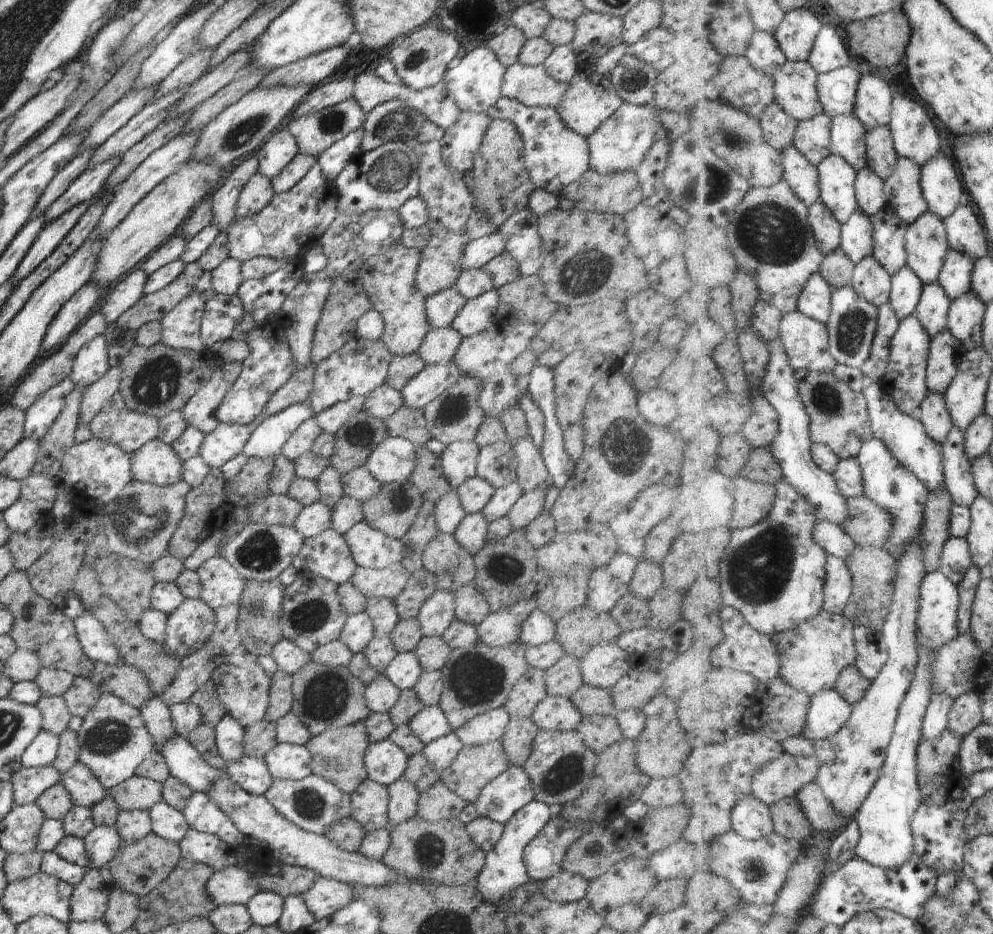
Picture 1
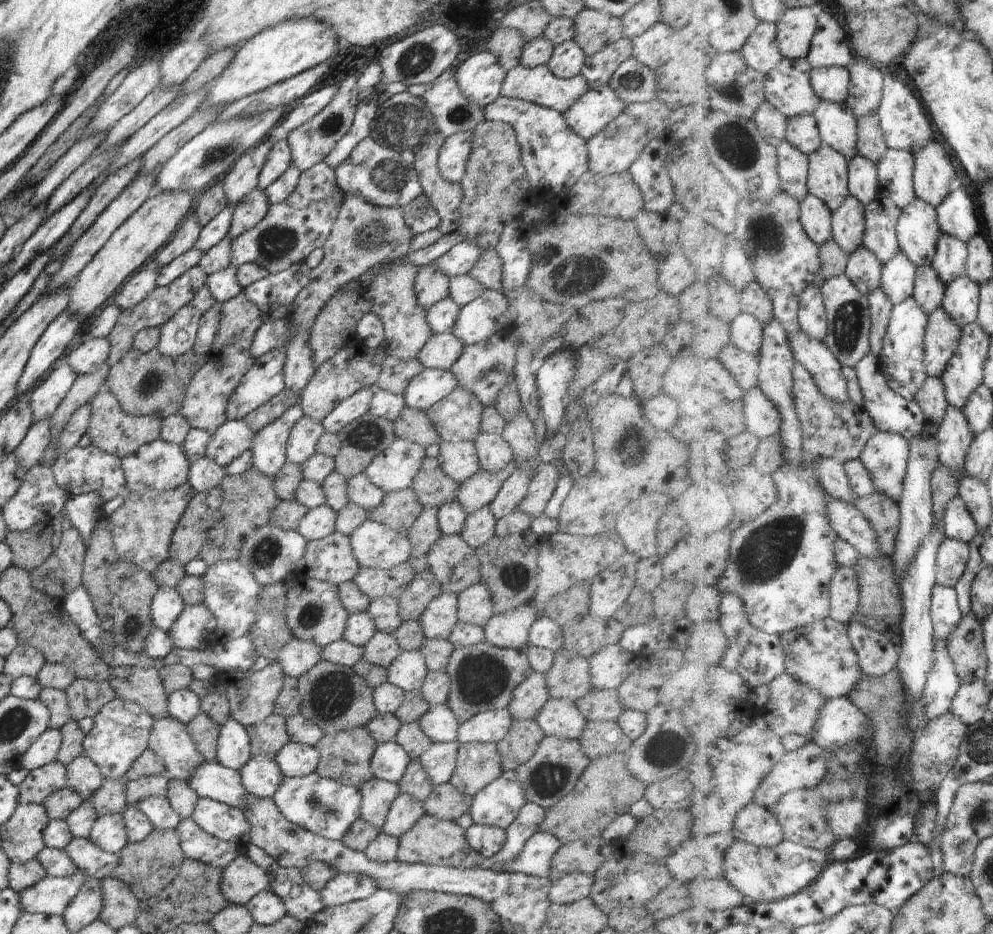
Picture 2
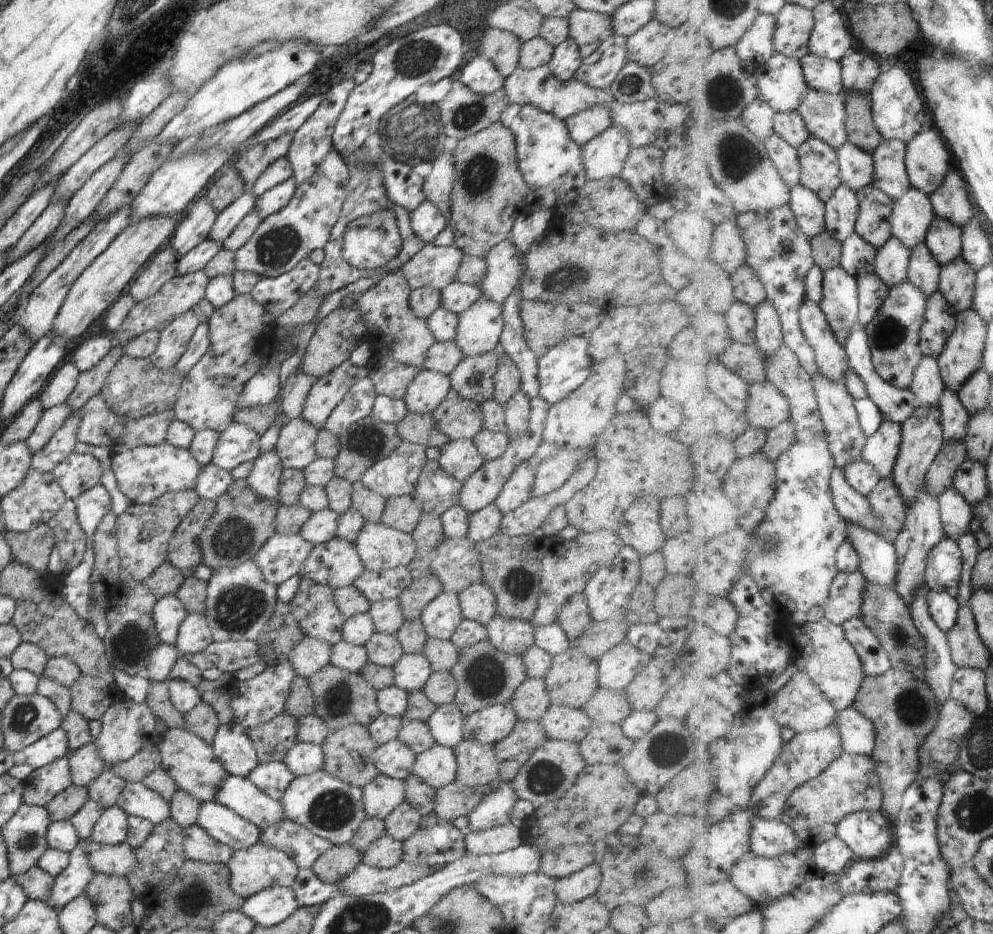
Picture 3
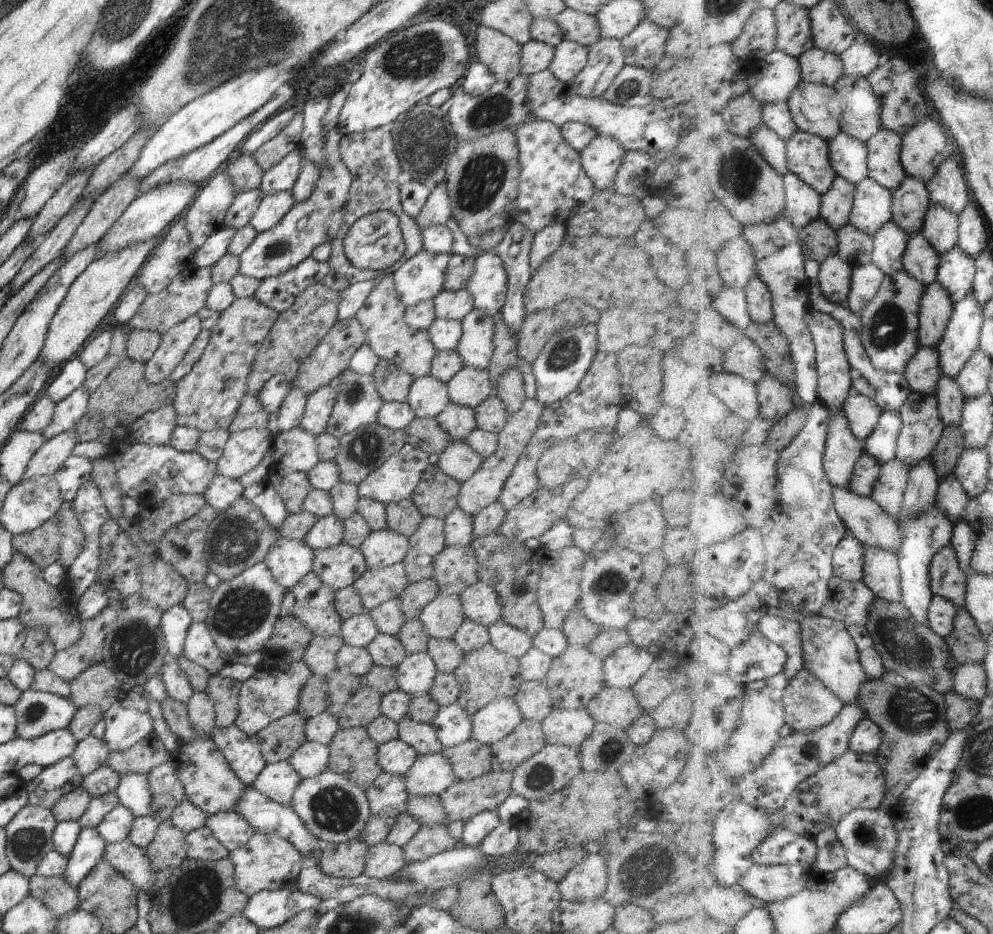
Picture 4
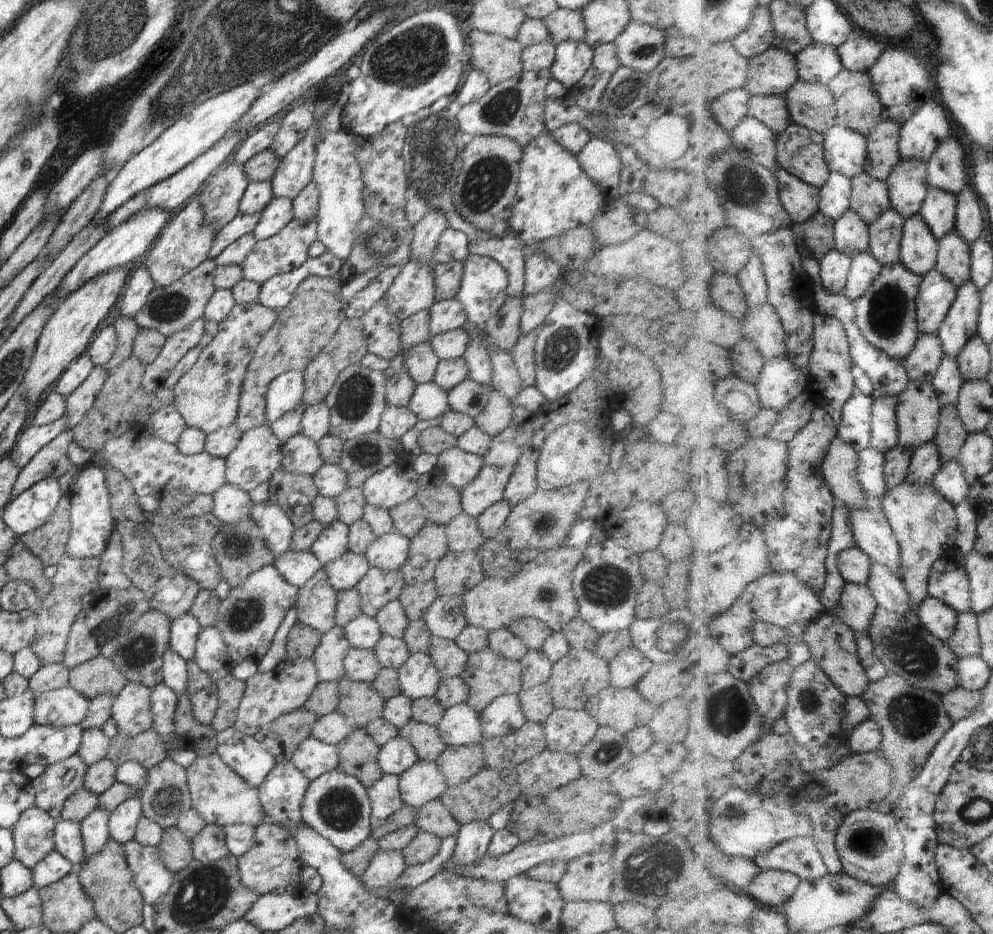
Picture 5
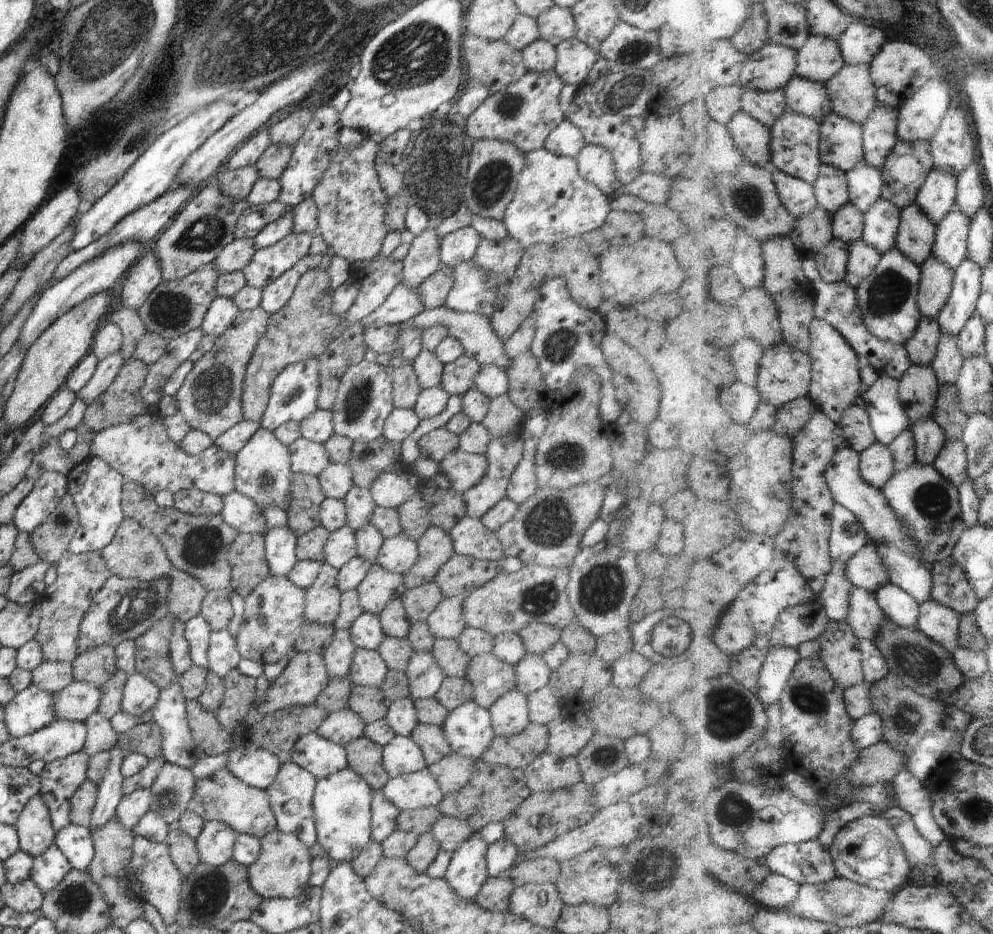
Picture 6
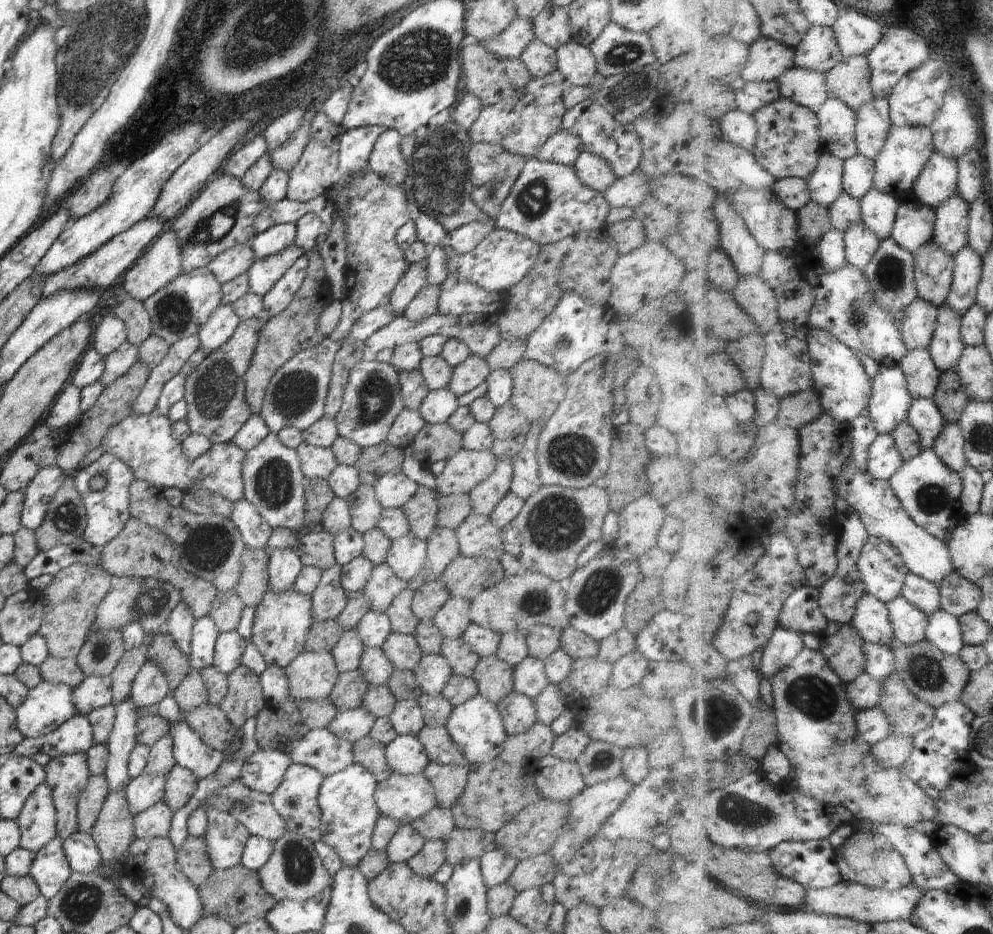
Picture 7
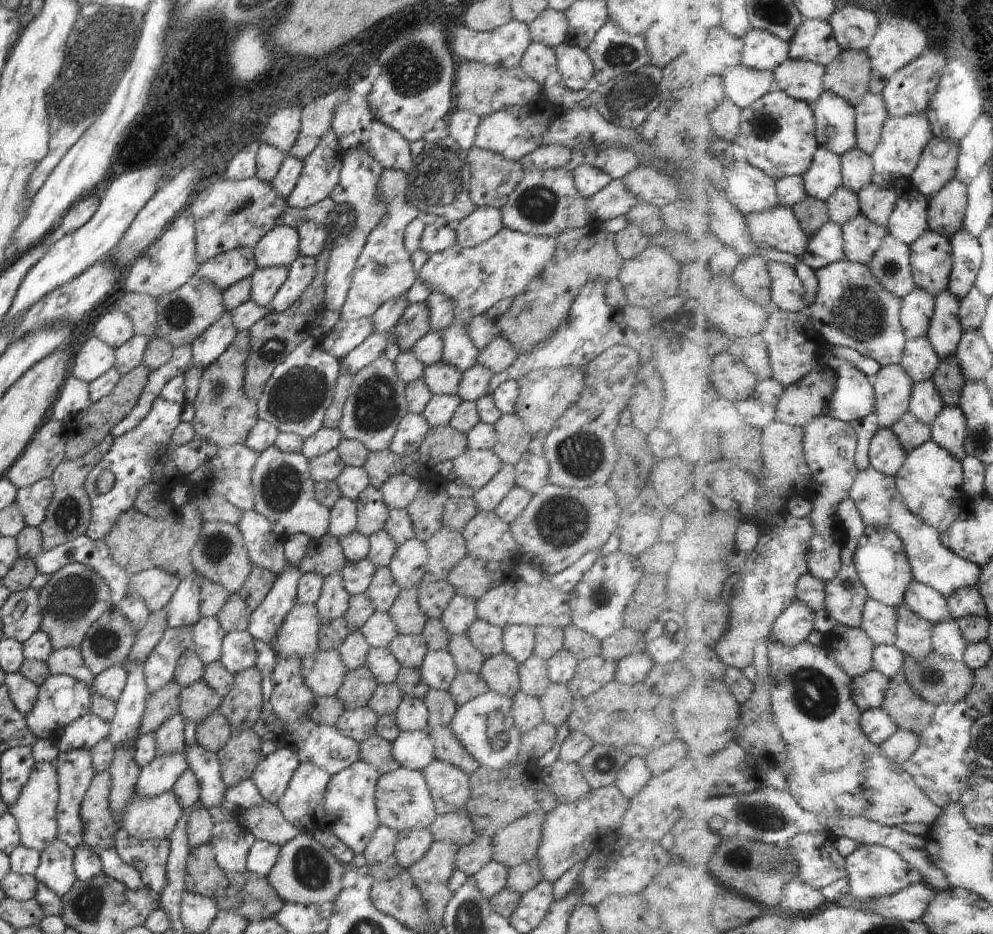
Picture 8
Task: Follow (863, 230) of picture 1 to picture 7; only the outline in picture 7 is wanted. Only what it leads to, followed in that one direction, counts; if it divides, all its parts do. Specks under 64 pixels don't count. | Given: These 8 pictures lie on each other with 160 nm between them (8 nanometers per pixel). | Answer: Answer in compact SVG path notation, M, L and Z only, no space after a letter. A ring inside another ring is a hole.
M822 153L818 170L808 180L813 200L831 207L846 191L844 174L844 160Z

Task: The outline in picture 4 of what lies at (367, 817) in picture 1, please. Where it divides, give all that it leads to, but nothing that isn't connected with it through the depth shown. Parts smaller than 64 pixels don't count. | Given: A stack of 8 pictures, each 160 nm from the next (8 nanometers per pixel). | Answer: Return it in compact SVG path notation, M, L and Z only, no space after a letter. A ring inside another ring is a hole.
M382 772L365 794L373 816L393 818L407 810L409 795L402 776Z

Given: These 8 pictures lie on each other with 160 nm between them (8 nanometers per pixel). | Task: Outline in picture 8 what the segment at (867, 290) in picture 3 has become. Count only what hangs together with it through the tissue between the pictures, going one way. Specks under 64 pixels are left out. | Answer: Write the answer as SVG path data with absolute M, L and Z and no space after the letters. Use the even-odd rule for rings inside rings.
M864 214L845 224L843 228L847 258L868 266L873 263L874 257L885 243L886 236L890 234L888 226L876 224Z

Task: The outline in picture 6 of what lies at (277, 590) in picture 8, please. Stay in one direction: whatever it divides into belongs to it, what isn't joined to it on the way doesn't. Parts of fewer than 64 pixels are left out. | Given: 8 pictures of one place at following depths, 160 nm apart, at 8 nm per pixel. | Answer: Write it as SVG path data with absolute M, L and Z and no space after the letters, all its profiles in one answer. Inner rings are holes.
M265 526L262 535L265 541L265 558L271 575L287 577L296 565L297 538L287 527L269 528Z

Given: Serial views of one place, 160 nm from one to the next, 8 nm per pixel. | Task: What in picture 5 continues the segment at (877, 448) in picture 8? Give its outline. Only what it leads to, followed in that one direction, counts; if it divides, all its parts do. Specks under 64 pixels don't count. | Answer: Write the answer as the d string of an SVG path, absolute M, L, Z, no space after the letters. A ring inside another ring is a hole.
M872 448L862 452L862 464L860 464L862 484L874 498L882 498L886 494L886 480L884 480L886 470L884 468L886 468L884 454L880 454L878 450L872 450Z

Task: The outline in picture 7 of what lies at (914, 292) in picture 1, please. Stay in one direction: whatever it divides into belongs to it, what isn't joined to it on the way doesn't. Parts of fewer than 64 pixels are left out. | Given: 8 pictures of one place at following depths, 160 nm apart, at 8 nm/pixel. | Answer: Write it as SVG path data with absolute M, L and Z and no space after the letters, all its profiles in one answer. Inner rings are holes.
M878 188L870 191L862 200L863 221L882 241L893 236L897 226L901 200L892 193Z

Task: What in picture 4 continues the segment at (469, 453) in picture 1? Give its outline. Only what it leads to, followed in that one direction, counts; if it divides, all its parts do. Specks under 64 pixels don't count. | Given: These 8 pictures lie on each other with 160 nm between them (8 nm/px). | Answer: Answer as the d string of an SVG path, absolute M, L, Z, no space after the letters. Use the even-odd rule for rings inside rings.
M454 441L436 459L435 464L452 480L459 484L466 482L484 460L464 441Z

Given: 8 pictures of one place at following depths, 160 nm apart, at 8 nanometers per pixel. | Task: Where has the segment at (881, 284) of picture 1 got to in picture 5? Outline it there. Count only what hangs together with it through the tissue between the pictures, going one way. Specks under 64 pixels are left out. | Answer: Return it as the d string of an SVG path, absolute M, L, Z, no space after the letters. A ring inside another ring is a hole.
M850 210L836 224L838 248L848 256L858 256L870 252L870 228L855 212Z

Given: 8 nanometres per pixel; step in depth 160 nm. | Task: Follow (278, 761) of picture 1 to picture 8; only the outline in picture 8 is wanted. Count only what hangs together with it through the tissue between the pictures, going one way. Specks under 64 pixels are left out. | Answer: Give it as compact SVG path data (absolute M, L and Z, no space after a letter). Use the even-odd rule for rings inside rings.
M298 657L280 659L271 674L275 684L268 705L283 720L289 734L286 734L288 748L294 748L300 763L312 763L326 770L331 775L348 768L359 760L359 742L344 736L335 726L319 725L307 717L307 708L315 697L304 685L300 674L301 660Z

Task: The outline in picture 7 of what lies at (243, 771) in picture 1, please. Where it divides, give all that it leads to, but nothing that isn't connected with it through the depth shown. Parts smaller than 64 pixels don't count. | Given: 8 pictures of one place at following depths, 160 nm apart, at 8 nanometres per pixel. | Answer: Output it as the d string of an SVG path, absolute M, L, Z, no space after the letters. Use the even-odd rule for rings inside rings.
M290 763L280 786L271 794L276 812L286 822L287 830L302 835L314 844L322 841L321 810L318 802L319 788L325 776L315 768L298 763Z

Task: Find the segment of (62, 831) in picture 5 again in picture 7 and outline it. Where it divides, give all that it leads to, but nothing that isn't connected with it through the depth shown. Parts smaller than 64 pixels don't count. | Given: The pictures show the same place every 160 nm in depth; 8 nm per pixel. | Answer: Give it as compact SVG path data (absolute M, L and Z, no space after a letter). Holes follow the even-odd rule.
M80 830L63 840L63 851L73 872L92 873L101 864L101 856L93 837Z

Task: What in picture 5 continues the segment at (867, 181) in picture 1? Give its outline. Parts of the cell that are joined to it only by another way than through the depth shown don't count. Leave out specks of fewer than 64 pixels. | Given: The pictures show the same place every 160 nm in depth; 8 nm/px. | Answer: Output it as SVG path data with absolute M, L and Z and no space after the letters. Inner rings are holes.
M836 126L828 132L826 136L826 160L830 160L830 168L846 174L848 178L856 178L866 172L866 162L868 162L868 138L852 132L848 128Z

